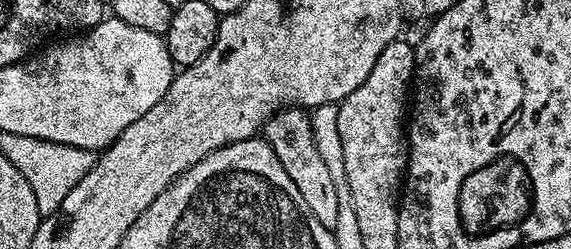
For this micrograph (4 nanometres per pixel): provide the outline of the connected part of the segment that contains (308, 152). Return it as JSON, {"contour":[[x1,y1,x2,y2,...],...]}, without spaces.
{"contour":[[283,108,268,119,262,129,262,136,274,150,282,170,286,170,294,186,298,186,298,194,302,194,306,206,310,206,314,218,318,218,322,226,335,229,338,222,338,190,334,190,334,168,324,161,316,145,316,136,312,133,312,120,308,116,311,115,302,108]]}

